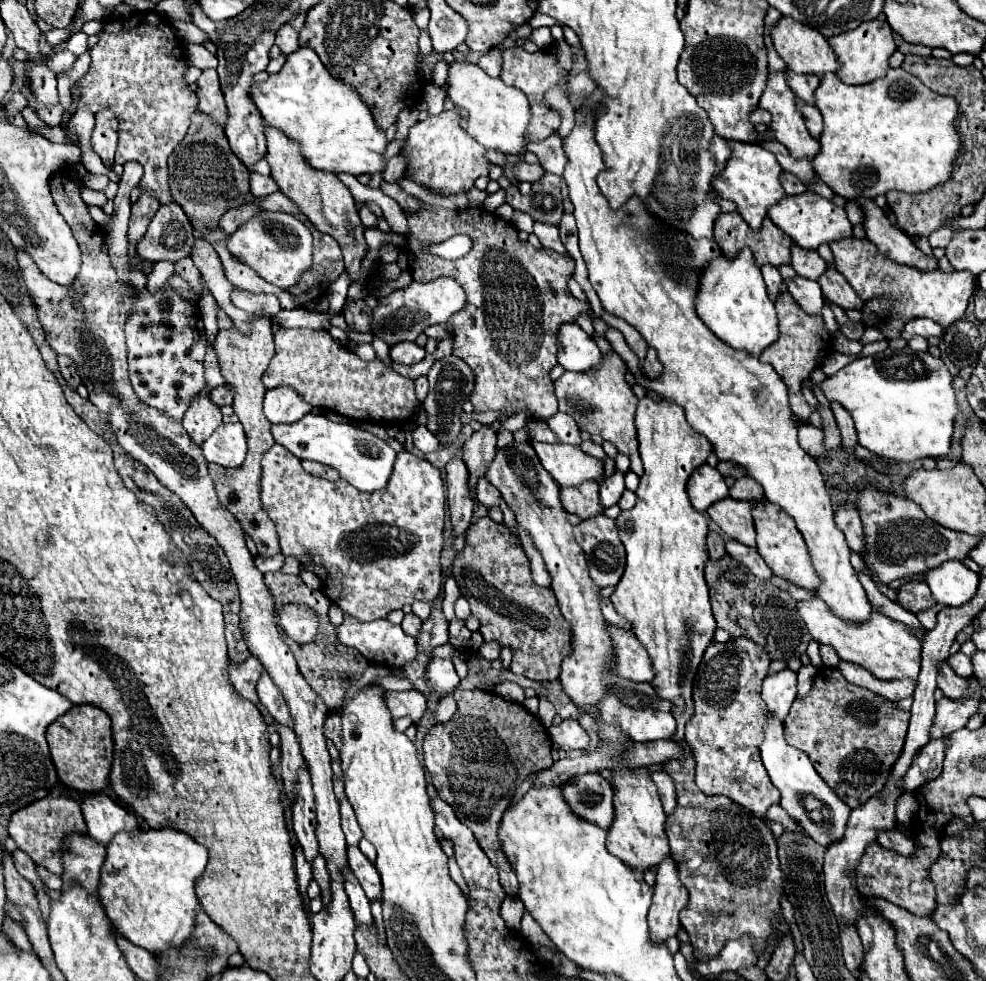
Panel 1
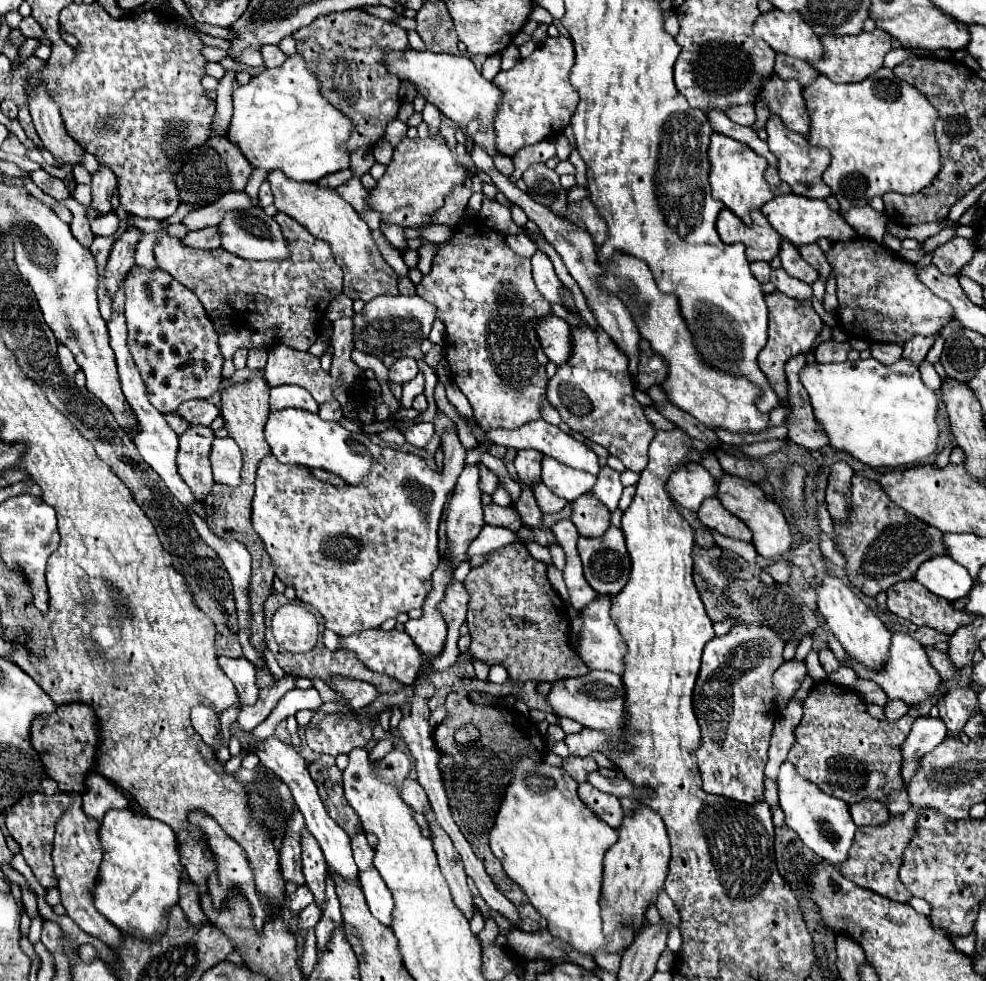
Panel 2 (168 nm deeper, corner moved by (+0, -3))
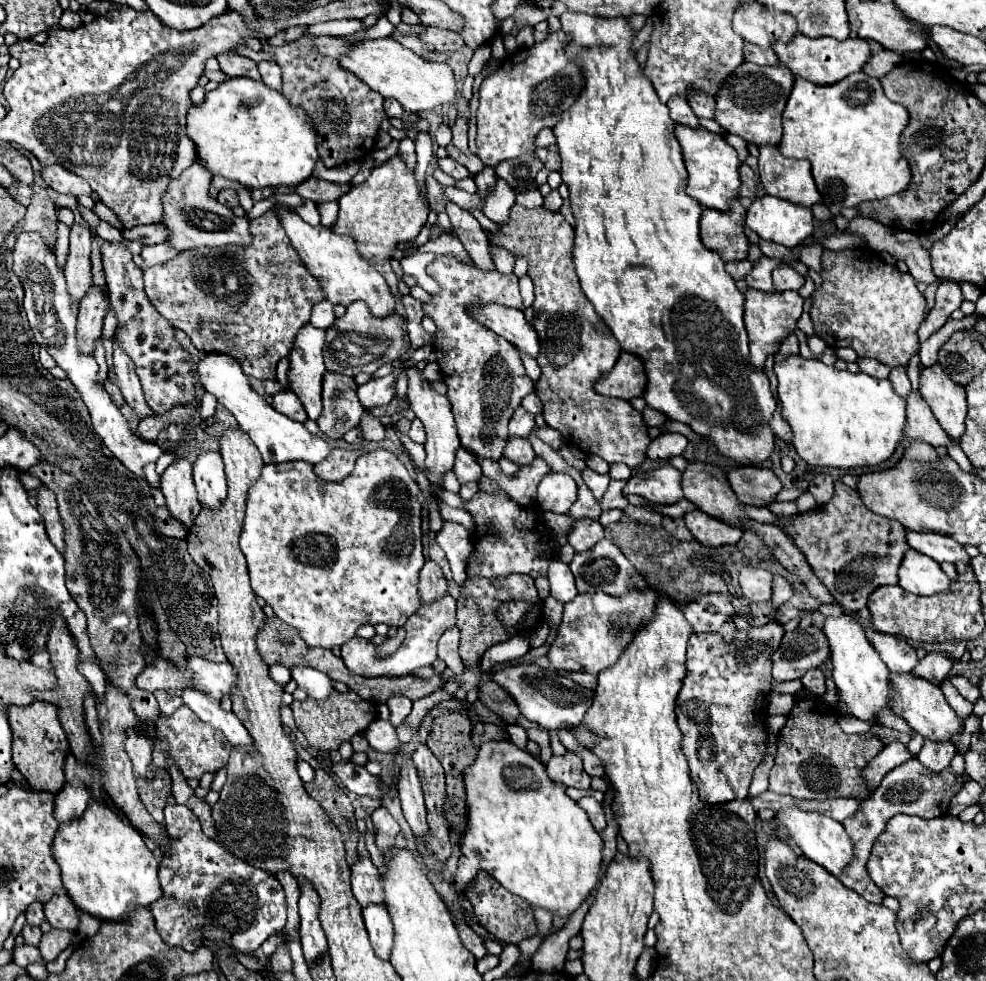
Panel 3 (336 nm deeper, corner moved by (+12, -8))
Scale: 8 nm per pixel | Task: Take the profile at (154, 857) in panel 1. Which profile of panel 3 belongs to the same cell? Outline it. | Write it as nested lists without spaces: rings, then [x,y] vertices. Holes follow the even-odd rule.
[[[88,800],[86,812],[80,818],[70,820],[68,824],[60,824],[52,840],[52,856],[62,870],[64,890],[68,892],[72,902],[80,910],[92,914],[94,918],[102,922],[126,920],[126,916],[134,908],[140,908],[140,906],[148,908],[152,902],[156,902],[162,896],[162,890],[158,884],[158,858],[152,854],[152,850],[146,848],[142,834],[132,824],[126,824],[106,804],[100,804],[96,800]]]

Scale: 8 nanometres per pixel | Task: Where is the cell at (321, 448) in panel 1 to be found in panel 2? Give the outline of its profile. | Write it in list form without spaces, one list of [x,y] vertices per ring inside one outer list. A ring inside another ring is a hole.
[[[286,409],[268,415],[266,441],[274,453],[274,457],[282,463],[302,465],[302,467],[318,467],[342,477],[348,485],[360,485],[372,471],[372,467],[382,459],[382,447],[372,443],[362,433],[350,433],[340,423],[322,421],[318,415],[302,411],[302,409]]]

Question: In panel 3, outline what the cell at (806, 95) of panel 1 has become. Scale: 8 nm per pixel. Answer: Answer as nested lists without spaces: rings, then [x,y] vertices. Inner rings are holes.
[[[744,42],[744,58],[750,60],[750,62],[756,62],[760,66],[776,64],[778,62],[778,58],[776,58],[772,48],[760,48],[760,46],[750,44],[750,42]]]

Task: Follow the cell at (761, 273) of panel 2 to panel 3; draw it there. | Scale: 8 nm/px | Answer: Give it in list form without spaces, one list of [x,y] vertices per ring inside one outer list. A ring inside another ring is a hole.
[[[738,260],[738,262],[728,262],[726,264],[726,272],[734,278],[734,280],[742,280],[752,268],[752,262],[748,260]]]

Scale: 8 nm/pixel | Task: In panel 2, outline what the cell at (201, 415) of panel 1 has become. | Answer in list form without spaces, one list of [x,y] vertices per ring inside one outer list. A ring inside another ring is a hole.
[[[192,423],[180,435],[178,473],[196,495],[196,501],[204,501],[214,483],[208,461],[212,441],[214,441],[214,431],[208,425],[198,425],[198,423]]]

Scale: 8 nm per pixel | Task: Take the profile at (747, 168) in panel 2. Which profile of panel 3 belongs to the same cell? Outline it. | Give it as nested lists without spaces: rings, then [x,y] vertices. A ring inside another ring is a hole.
[[[682,124],[674,126],[674,136],[682,148],[682,158],[684,166],[688,170],[688,180],[686,180],[686,194],[698,200],[706,208],[714,210],[728,210],[728,200],[738,198],[738,188],[740,188],[740,176],[738,176],[738,154],[736,150],[720,136],[714,132],[708,132],[706,128],[688,128]]]

